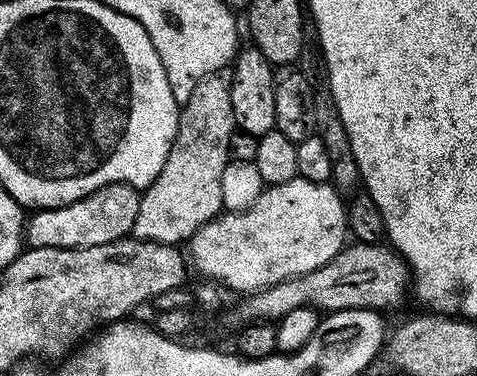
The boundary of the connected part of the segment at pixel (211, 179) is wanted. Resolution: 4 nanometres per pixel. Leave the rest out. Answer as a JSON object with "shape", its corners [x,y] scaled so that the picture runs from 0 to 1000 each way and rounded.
{"shape":[[[444,194],[409,221],[400,263],[377,282],[371,356],[342,455],[294,516],[296,537],[283,577],[277,628],[296,646],[377,654],[449,585],[468,556],[463,468],[484,426],[480,372],[491,348],[482,207]]]}

